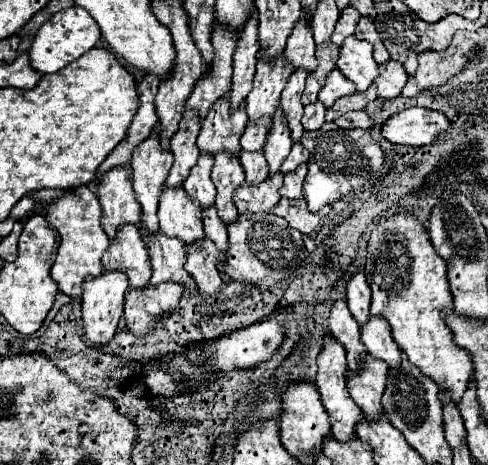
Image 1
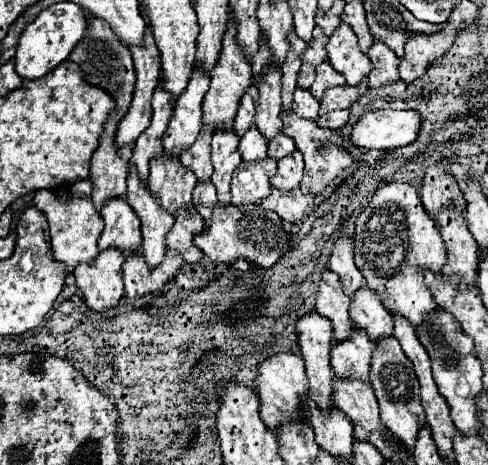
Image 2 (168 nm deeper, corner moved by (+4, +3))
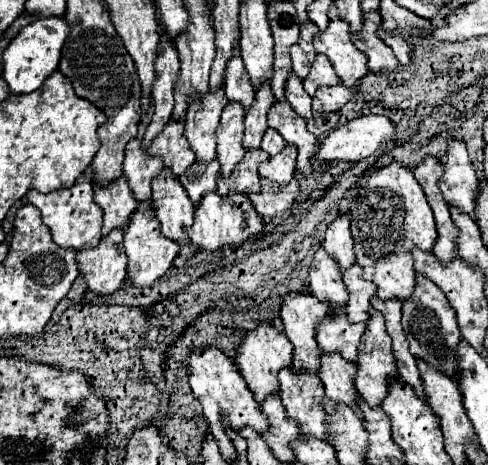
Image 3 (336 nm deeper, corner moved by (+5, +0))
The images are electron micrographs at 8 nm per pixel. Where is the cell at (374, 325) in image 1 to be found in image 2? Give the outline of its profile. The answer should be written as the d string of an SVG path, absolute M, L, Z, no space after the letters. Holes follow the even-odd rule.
M367 287L359 289L351 299L349 315L351 321L363 329L373 343L377 343L381 337L393 335L393 315L385 309L381 297Z

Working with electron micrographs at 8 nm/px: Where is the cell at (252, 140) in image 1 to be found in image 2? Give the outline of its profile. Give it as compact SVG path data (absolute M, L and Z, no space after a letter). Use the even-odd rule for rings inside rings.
M251 85L251 89L247 89L245 97L241 99L237 117L235 117L235 135L243 137L243 133L255 123L255 115L257 115L257 87Z

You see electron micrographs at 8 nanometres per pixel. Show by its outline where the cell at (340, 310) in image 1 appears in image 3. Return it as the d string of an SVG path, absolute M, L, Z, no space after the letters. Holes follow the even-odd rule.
M322 246L314 252L310 266L310 292L320 300L328 300L332 310L342 308L348 302L348 290L342 282L342 272L336 260L332 260Z

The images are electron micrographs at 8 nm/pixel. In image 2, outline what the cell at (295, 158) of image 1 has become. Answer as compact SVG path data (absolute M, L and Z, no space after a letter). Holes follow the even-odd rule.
M277 135L277 137L273 137L271 141L269 141L269 157L273 157L275 161L279 161L279 159L283 159L283 157L287 157L289 153L293 153L297 147L295 147L295 141L291 139L291 137L287 137L287 135Z

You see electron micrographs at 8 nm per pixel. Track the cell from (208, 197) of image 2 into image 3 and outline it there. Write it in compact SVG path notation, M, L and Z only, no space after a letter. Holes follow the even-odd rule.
M214 158L212 164L200 164L196 160L192 164L192 168L188 168L188 172L184 172L184 176L180 176L180 184L186 188L186 192L194 204L200 202L200 196L204 192L216 192L218 172L220 172L220 164Z

